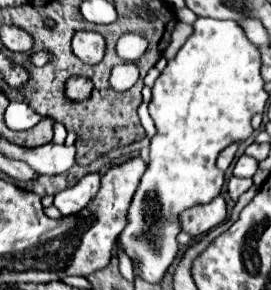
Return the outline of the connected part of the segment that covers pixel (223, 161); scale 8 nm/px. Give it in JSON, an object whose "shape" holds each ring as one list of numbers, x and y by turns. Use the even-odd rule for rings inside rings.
{"shape":[[231,144,230,146,228,146,227,148,225,148,218,156,217,160,216,160,216,166,222,170,222,171,226,171,229,166,231,165,236,151,238,149,238,145,237,144]]}

